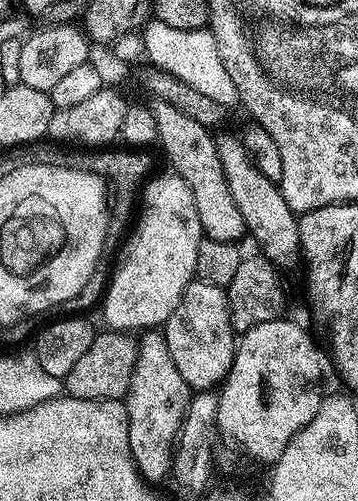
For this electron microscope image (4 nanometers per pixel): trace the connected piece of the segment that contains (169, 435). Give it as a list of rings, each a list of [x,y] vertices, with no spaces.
[[[157,329],[146,330],[137,339],[137,360],[131,373],[129,392],[123,400],[123,411],[127,416],[129,454],[133,456],[137,471],[147,481],[161,479],[172,472],[173,452],[190,398],[191,388],[183,377],[179,377],[179,369],[175,369],[164,334]]]

